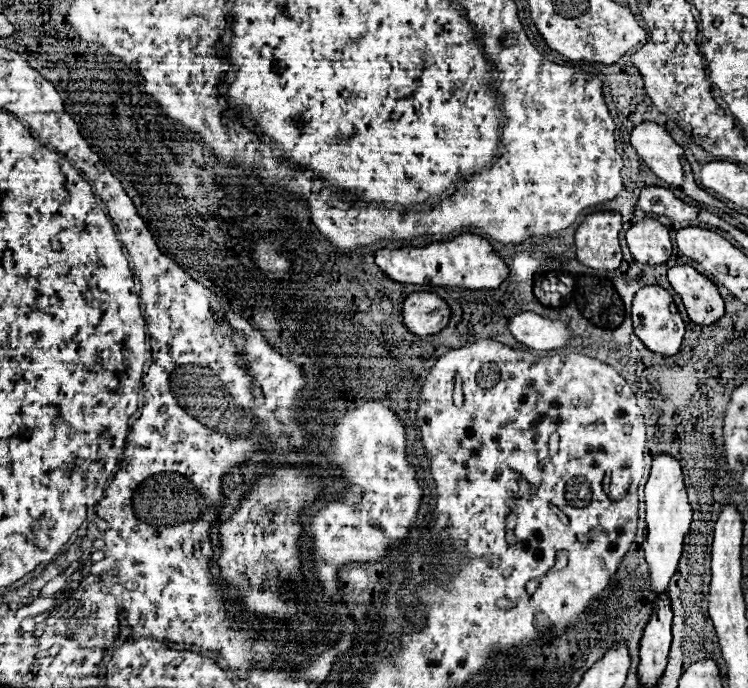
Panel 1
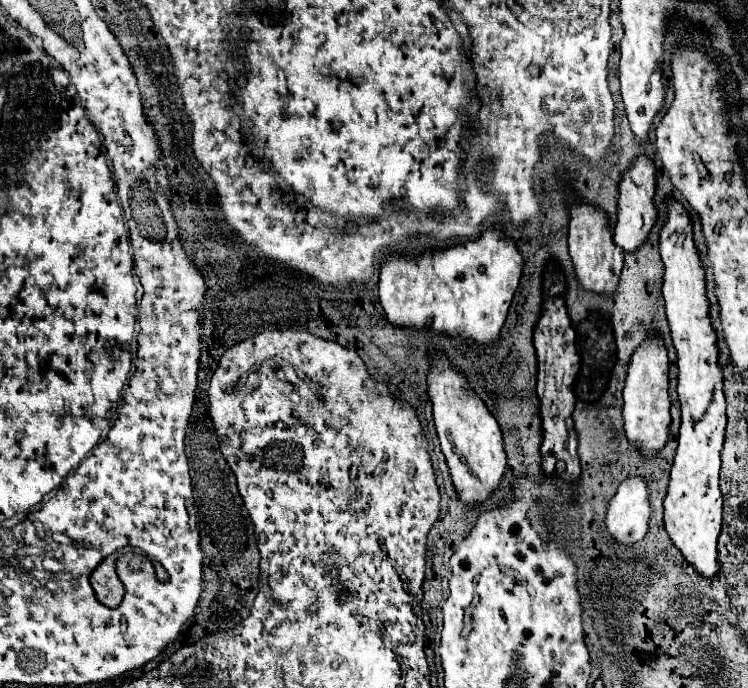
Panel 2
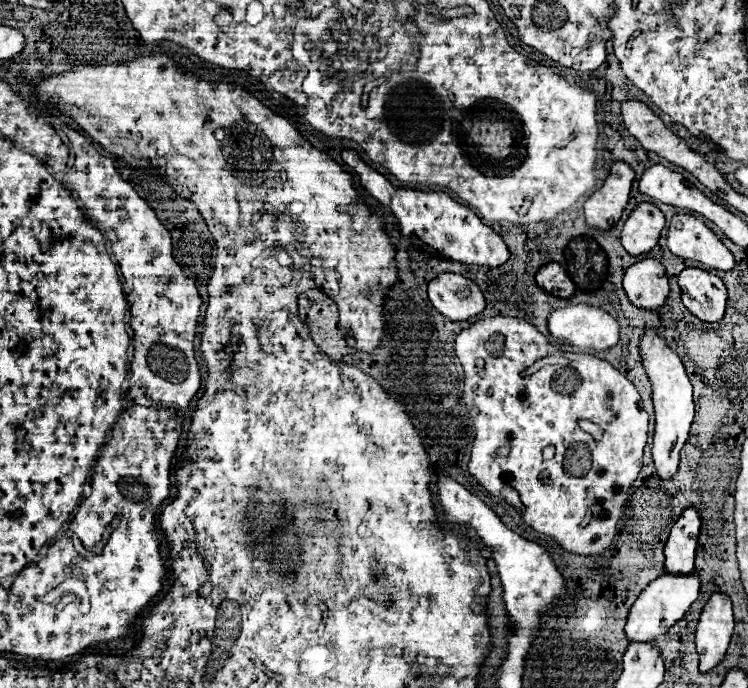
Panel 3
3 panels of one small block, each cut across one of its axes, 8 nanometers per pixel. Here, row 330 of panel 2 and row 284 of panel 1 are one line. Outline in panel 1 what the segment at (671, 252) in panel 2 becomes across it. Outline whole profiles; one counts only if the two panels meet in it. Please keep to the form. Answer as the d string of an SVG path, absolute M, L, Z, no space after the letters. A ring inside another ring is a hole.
M680 264L668 270L668 280L682 298L692 322L710 326L724 316L724 300L714 282L698 274L692 266Z

